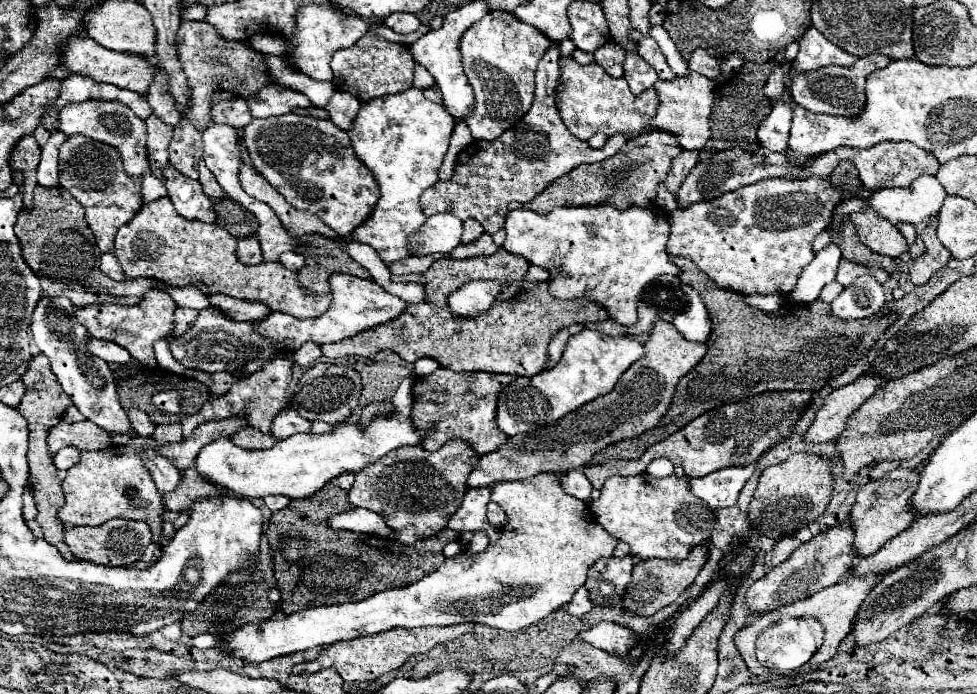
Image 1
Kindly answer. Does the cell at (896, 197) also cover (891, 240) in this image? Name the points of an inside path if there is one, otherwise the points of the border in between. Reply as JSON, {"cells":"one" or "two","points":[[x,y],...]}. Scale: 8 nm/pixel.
{"cells":"two","points":[[849,217],[854,212],[873,210],[876,214],[882,215],[882,218],[886,218],[892,224],[897,225]]}

